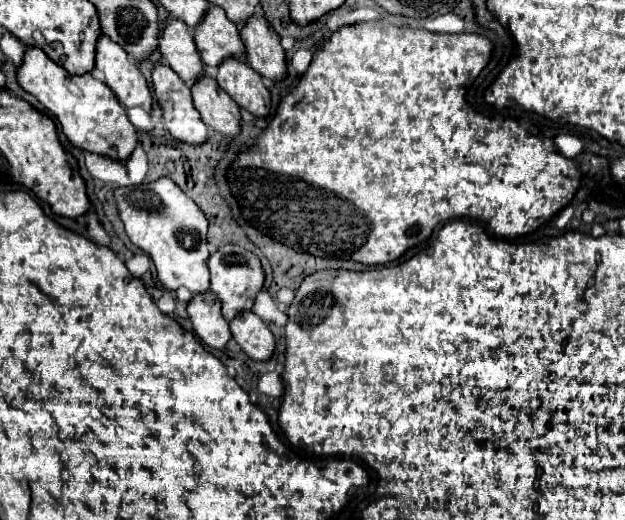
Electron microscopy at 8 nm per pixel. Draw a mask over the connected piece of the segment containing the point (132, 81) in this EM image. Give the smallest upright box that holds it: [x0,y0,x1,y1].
[97,36,153,112]

